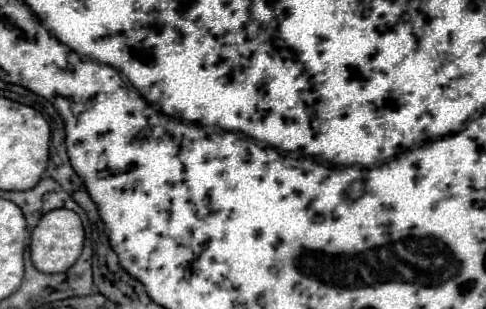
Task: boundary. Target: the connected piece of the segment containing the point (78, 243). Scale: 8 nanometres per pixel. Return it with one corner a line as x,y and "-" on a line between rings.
58,208
48,214
44,214
38,222
38,226
32,230
30,236
30,260
40,272
66,272
80,256
84,244
84,228
82,220
76,212

